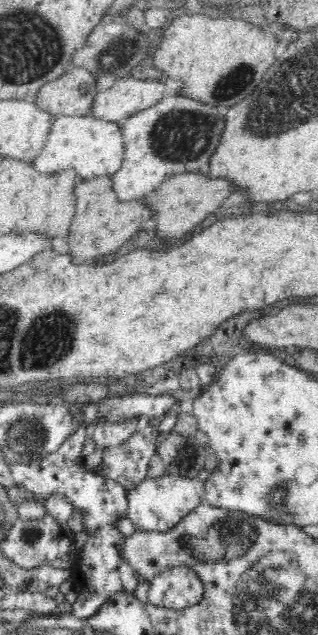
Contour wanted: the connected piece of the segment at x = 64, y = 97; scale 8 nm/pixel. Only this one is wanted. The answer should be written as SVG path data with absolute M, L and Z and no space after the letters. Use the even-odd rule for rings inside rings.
M74 64L71 68L57 80L46 84L38 96L34 98L41 108L52 111L56 116L64 115L86 115L90 114L99 92L98 76L92 69Z

